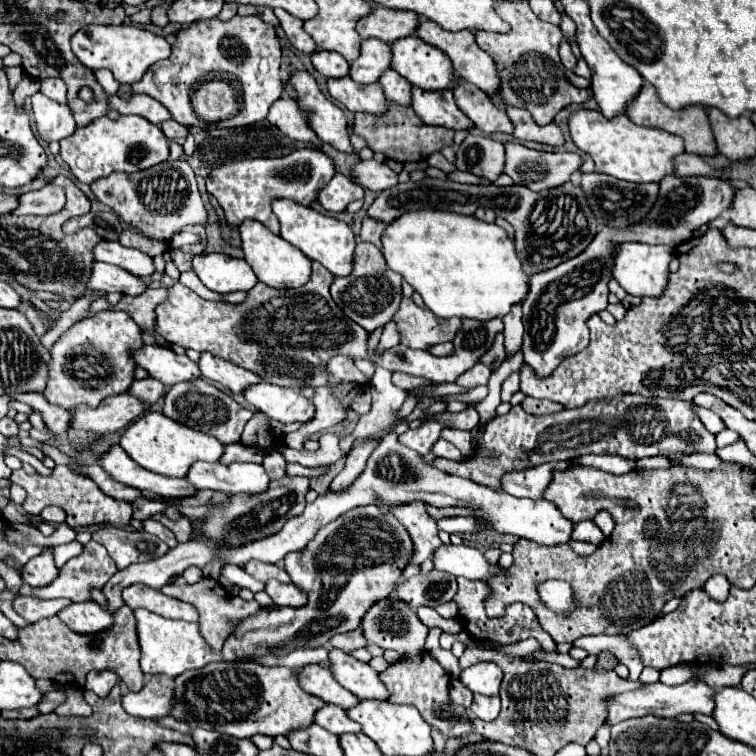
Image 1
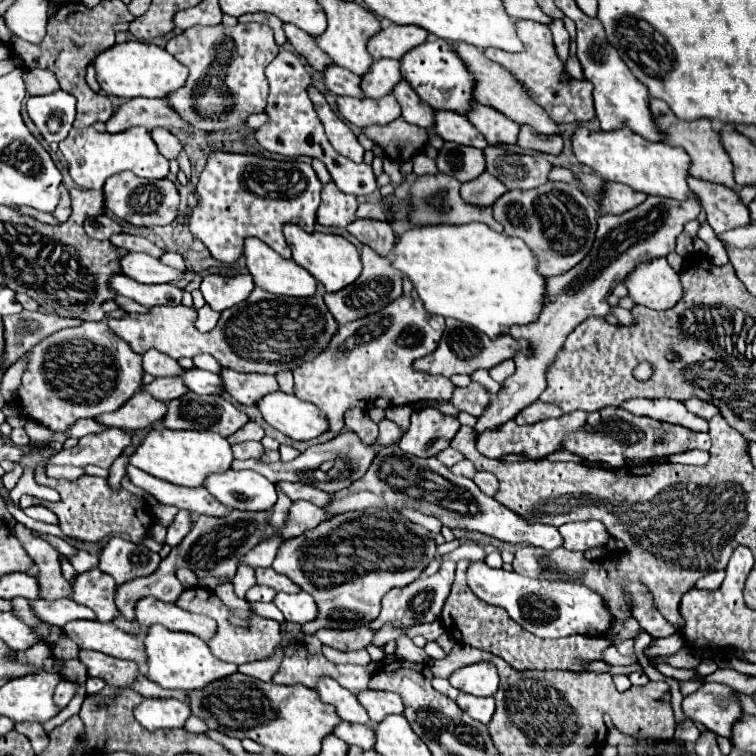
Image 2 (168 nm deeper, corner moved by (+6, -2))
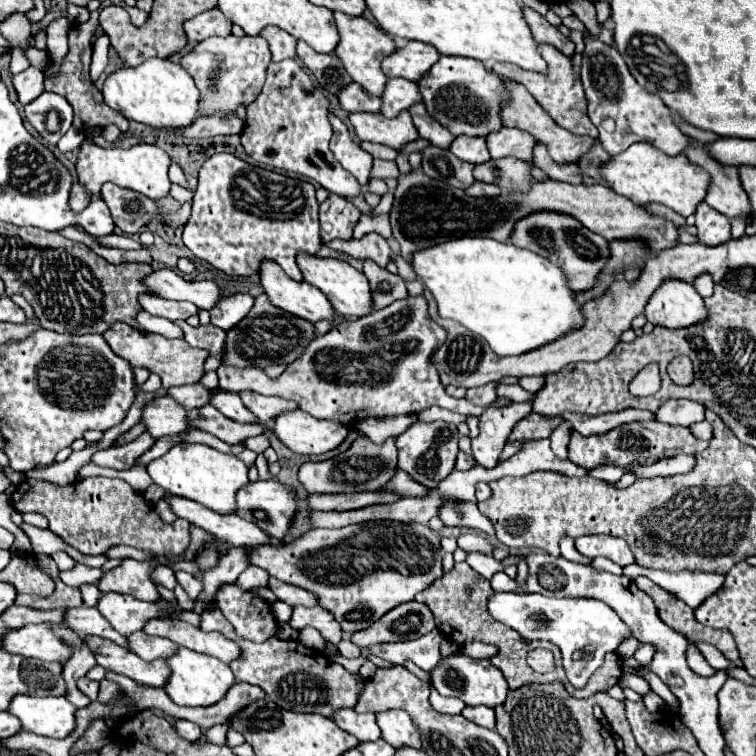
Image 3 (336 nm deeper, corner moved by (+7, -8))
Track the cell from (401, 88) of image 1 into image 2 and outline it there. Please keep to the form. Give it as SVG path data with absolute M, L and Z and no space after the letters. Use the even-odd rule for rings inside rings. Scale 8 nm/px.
M401 81L395 85L393 97L401 105L401 117L407 123L413 123L419 127L431 127L433 125L433 109L427 107L427 103L423 103L419 99L419 95L415 95L415 91L409 87L407 81Z

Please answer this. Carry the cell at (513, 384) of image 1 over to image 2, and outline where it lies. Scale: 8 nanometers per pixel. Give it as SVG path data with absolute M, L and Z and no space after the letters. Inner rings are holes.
M505 359L505 361L499 363L497 367L491 367L489 373L491 373L491 377L493 377L499 385L503 385L505 379L515 373L515 361L513 361L513 359Z

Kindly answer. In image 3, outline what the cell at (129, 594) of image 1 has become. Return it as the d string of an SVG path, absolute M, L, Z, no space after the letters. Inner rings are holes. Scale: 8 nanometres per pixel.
M176 617L162 619L162 621L148 621L144 631L148 635L166 637L180 647L216 657L224 663L232 663L232 661L242 657L242 647L236 645L234 641L222 637L220 633L206 633L206 631L202 631L198 627L192 627L190 623L186 623L182 619L176 619Z

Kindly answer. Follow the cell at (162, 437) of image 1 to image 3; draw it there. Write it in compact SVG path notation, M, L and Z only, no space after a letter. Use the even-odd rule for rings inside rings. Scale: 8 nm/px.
M180 443L172 447L164 457L148 465L148 475L156 485L166 489L170 495L186 497L196 503L206 505L216 513L236 513L236 493L250 483L248 467L234 455L220 453L208 445Z

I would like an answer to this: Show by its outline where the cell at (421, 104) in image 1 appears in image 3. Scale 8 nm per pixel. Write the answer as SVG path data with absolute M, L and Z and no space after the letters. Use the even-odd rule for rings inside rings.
M456 137L454 143L450 145L450 151L458 159L472 163L472 165L480 165L480 163L490 161L486 139L482 139L482 137L472 137L472 139L470 137Z

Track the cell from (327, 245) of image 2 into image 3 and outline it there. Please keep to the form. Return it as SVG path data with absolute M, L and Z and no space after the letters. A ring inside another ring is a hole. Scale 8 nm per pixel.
M298 255L298 265L302 269L304 281L318 287L328 301L332 303L332 307L336 309L338 315L346 317L346 319L360 319L366 317L374 311L374 303L372 303L372 291L370 291L370 283L366 279L364 273L356 271L350 263L340 261L340 259L322 259L322 257L310 257L310 255Z

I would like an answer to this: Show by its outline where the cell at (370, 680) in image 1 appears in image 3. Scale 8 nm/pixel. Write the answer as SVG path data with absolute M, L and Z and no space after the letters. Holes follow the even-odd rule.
M392 711L392 713L378 713L378 725L382 729L382 739L388 741L394 749L400 747L414 747L422 749L422 737L416 725L412 723L406 711Z

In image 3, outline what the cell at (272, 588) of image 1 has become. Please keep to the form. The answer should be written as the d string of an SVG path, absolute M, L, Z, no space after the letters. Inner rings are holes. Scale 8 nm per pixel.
M316 605L316 607L294 607L290 627L294 627L294 629L314 627L332 645L338 645L344 637L342 629L338 627L338 621L320 605Z

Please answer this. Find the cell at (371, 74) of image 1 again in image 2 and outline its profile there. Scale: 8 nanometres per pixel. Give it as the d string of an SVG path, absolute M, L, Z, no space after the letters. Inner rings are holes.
M377 59L373 61L371 69L361 77L361 89L367 97L383 97L391 93L397 81L401 81L401 71L399 71L399 61L395 59Z

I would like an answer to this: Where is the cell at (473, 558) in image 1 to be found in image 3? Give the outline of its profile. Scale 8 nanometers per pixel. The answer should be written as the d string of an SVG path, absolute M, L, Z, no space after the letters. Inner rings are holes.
M494 593L488 601L490 615L518 631L528 641L550 641L562 654L562 667L566 671L568 681L582 689L590 675L604 663L604 655L608 651L616 651L618 645L632 637L630 627L602 601L586 601L586 599L572 599L572 597L542 597L540 593L534 595L516 595L516 593ZM588 651L588 655L582 655Z

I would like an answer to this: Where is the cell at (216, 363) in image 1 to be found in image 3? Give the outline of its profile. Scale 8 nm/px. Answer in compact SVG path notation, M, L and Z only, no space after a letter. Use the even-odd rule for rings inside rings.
M240 393L244 405L260 419L262 425L266 425L268 421L276 419L278 415L286 413L286 411L294 411L298 409L298 405L294 401L282 399L282 397L262 397L260 393Z

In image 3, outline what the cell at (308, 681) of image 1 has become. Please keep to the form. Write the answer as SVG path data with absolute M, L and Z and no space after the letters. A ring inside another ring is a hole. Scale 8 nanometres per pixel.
M342 709L334 715L334 721L340 725L340 729L354 735L362 743L378 741L382 737L374 713L356 713L354 709Z

